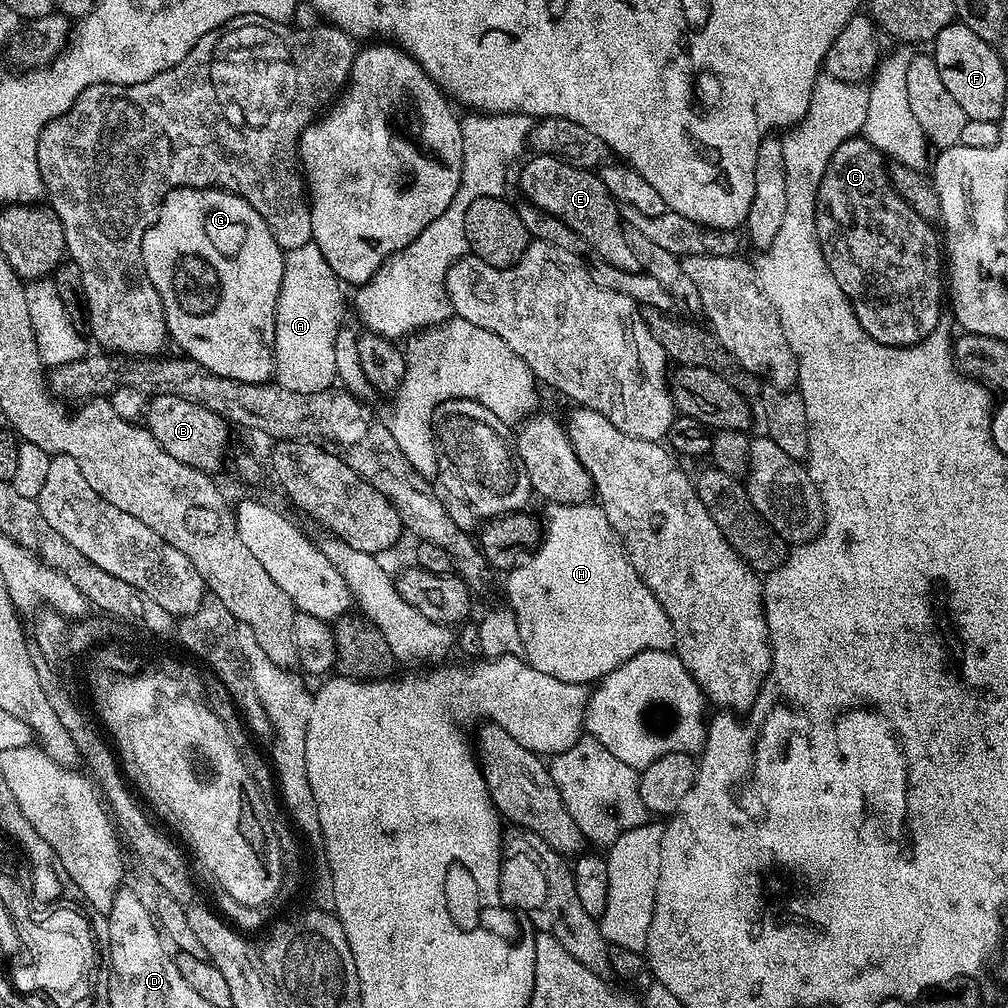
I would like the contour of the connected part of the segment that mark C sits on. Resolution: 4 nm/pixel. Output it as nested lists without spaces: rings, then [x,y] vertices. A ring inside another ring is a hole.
[[[863,135],[844,140],[842,146],[838,146],[838,150],[834,150],[834,154],[822,174],[822,182],[818,186],[818,194],[816,195],[816,233],[820,239],[820,249],[824,255],[824,260],[830,266],[830,274],[834,274],[834,282],[838,282],[838,286],[842,286],[842,294],[846,294],[846,298],[850,302],[850,306],[854,310],[858,322],[864,327],[864,332],[870,334],[870,338],[874,338],[886,346],[905,348],[908,344],[921,344],[935,328],[941,327],[940,299],[943,296],[945,299],[946,296],[945,289],[944,292],[940,289],[940,272],[942,276],[942,240],[938,235],[937,229],[935,232],[932,229],[935,227],[929,221],[923,220],[908,205],[896,187],[893,186],[889,169],[886,167],[886,164],[884,168],[884,163],[886,163],[884,153],[878,151],[869,140],[865,140]]]

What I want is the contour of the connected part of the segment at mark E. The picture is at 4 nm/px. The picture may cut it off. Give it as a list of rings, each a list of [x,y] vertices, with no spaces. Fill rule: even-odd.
[[[536,154],[531,158],[533,160],[525,159],[522,164],[518,188],[524,191],[523,199],[538,206],[546,214],[554,214],[554,218],[566,222],[566,226],[577,232],[600,260],[610,262],[610,266],[618,266],[618,270],[641,271],[634,250],[630,250],[626,242],[625,225],[620,219],[617,200],[610,194],[610,190],[606,190],[599,175],[586,168],[570,166],[556,156]]]

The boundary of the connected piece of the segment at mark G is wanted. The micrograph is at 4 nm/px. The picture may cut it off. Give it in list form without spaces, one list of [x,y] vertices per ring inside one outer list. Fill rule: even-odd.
[[[173,188],[164,196],[160,204],[160,210],[156,213],[156,221],[144,232],[142,238],[142,254],[140,259],[146,266],[146,274],[150,274],[150,282],[154,282],[154,290],[162,298],[162,306],[168,323],[168,335],[171,343],[177,344],[179,351],[189,360],[206,366],[214,374],[222,374],[222,378],[234,378],[238,382],[250,382],[251,384],[266,384],[273,379],[276,370],[274,358],[274,334],[276,333],[276,307],[278,306],[278,294],[282,286],[282,270],[284,269],[284,249],[278,246],[270,226],[240,196],[232,192],[224,192],[221,188]]]

